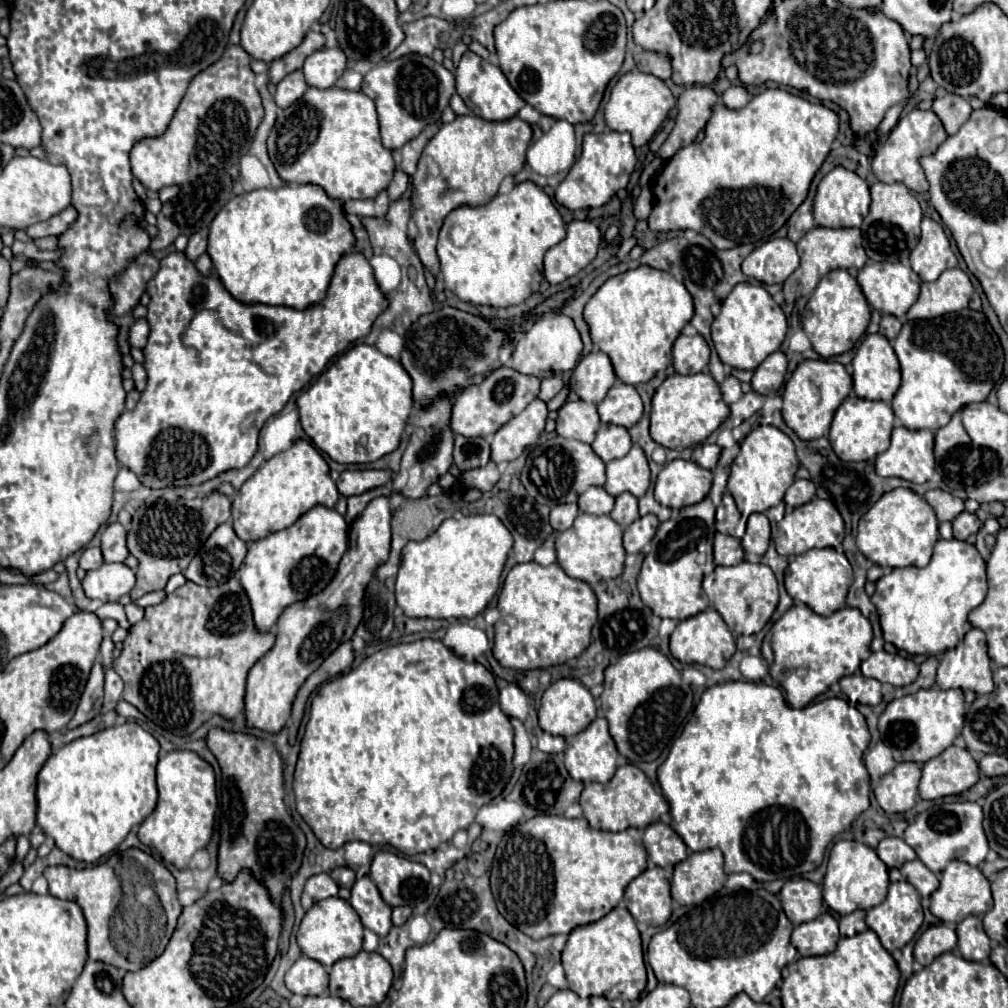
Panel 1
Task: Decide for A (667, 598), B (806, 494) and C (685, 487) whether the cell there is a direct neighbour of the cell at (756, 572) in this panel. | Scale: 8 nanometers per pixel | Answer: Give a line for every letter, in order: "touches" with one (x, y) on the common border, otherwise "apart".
A: touches (701, 585)
B: apart
C: apart

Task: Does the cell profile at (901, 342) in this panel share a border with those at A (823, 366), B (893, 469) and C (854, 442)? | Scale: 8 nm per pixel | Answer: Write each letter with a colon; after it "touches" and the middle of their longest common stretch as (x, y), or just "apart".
A: apart
B: touches (915, 430)
C: touches (893, 413)

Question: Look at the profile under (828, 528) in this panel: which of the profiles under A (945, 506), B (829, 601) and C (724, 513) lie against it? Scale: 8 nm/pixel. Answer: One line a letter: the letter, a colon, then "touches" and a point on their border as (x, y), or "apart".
A: apart
B: touches (814, 548)
C: apart

